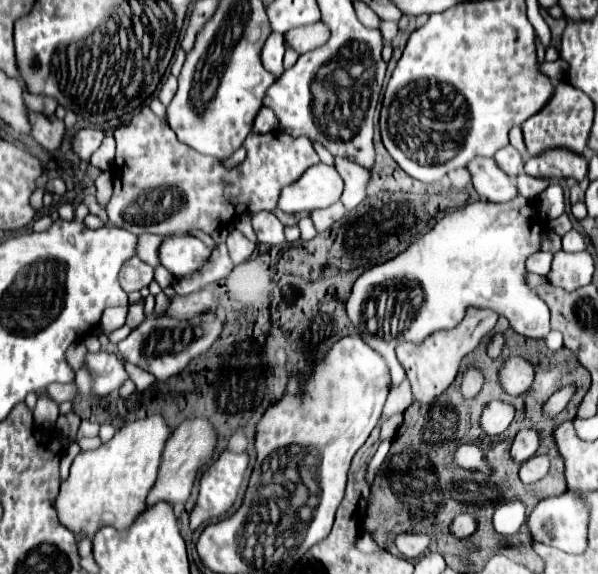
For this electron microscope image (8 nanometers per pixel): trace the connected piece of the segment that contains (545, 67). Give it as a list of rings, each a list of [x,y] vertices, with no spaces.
[[[558,59],[558,61],[554,61],[554,63],[542,63],[540,69],[542,69],[552,81],[560,81],[560,79],[564,77],[566,69],[568,69],[568,63],[564,63],[562,59]]]

